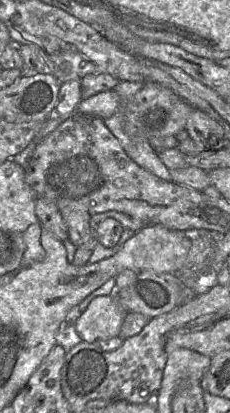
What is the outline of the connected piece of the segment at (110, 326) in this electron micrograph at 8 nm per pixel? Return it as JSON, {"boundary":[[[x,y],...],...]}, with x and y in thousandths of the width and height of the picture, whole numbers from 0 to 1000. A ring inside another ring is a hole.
{"boundary":[[[430,717],[365,755],[326,751],[322,794],[343,818],[387,831],[513,816],[548,760],[496,717]]]}

